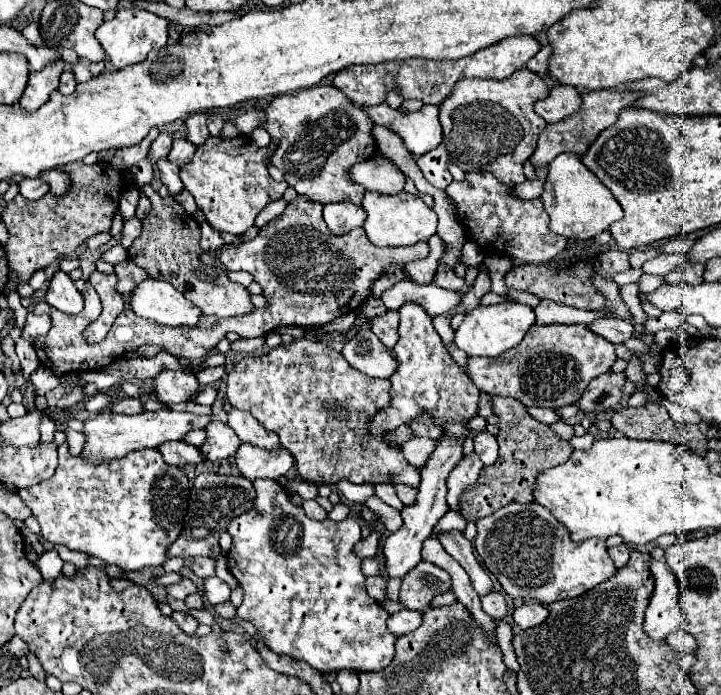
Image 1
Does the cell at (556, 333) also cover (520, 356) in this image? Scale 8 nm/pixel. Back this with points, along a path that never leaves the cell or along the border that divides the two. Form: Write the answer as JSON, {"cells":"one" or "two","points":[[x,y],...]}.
{"cells":"one","points":[[540,348]]}

